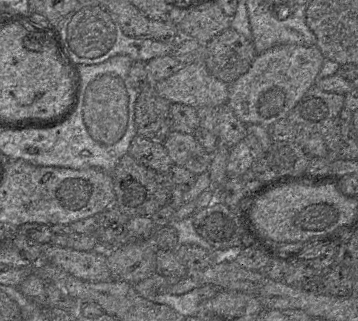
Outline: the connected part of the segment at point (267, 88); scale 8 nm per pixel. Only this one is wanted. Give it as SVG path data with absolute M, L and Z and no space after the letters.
M279 44L258 53L250 68L228 84L227 104L245 125L270 126L286 118L306 91L316 84L324 56L316 45Z

